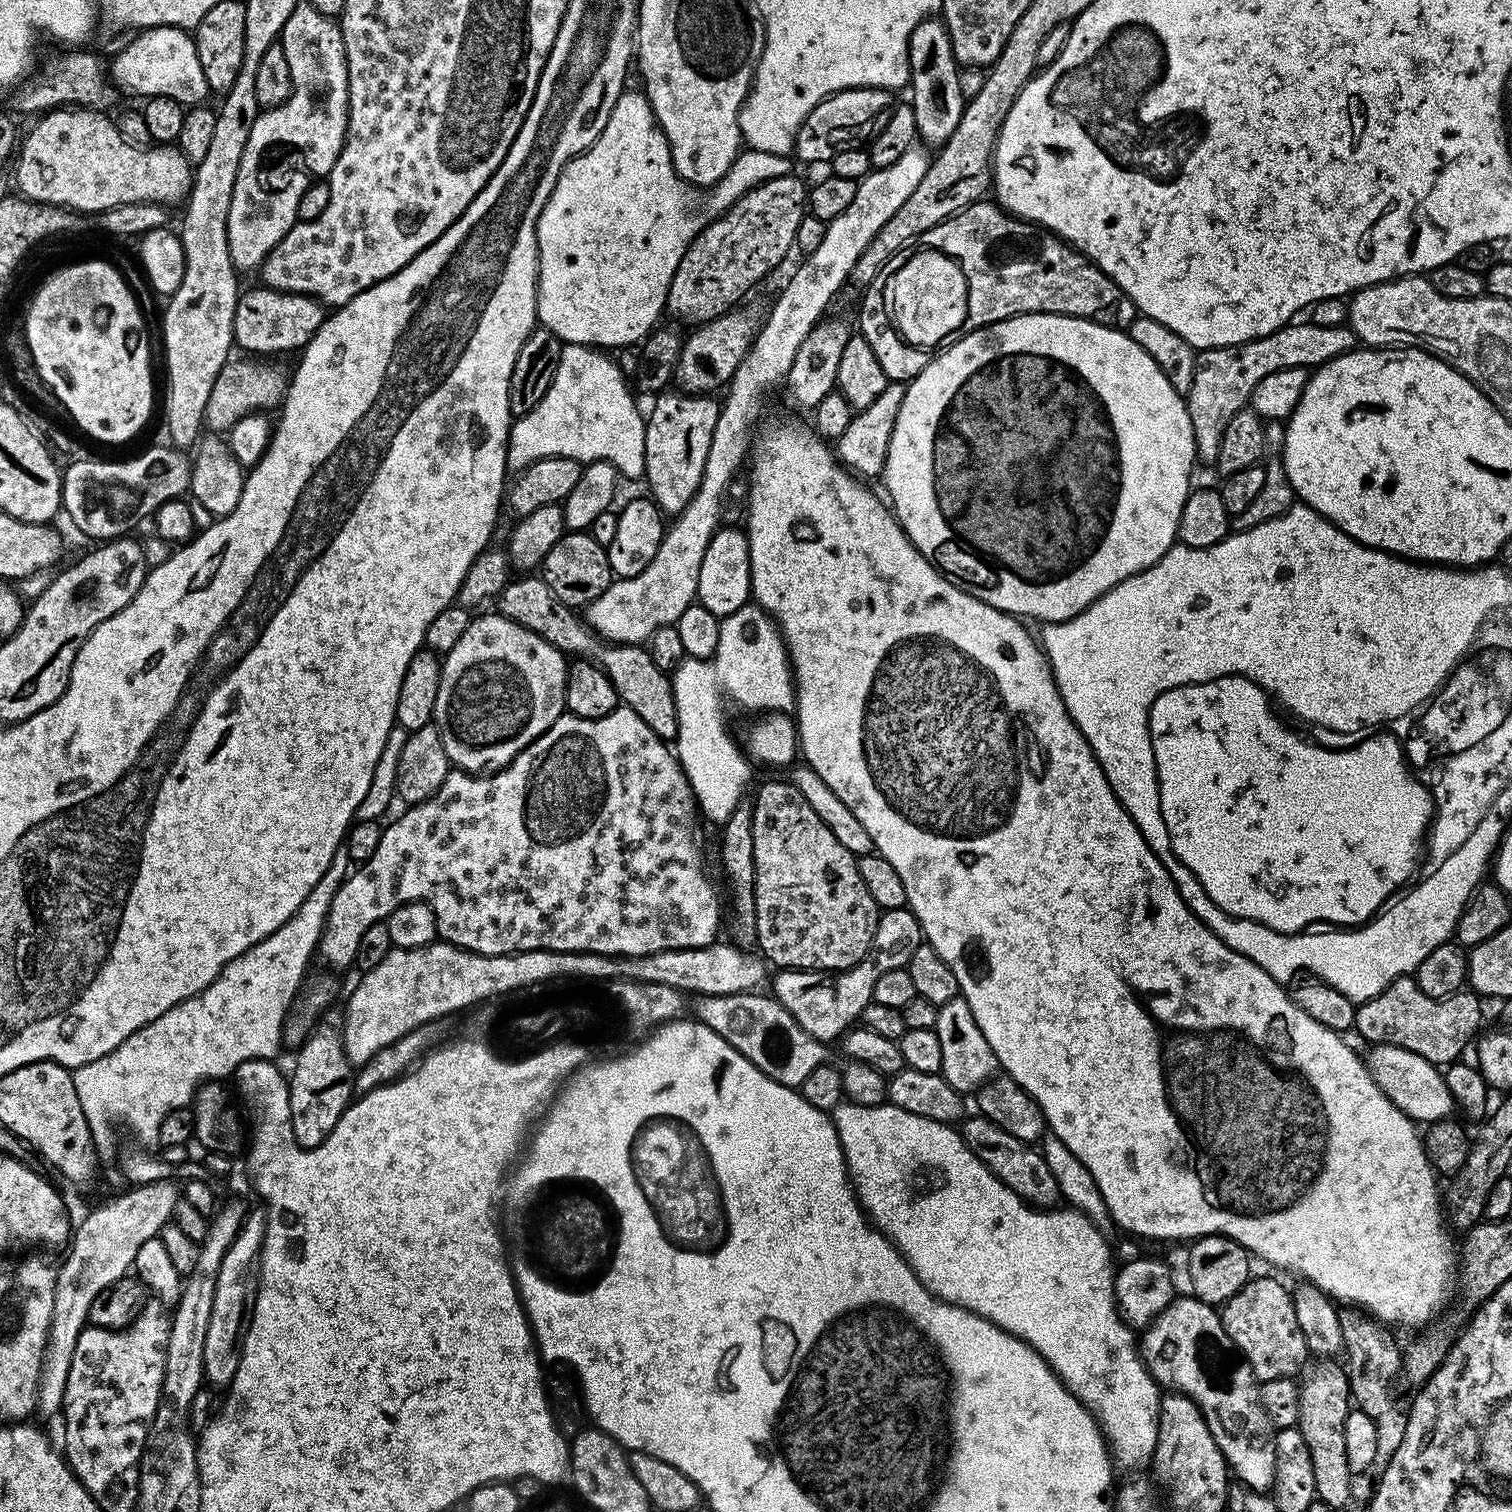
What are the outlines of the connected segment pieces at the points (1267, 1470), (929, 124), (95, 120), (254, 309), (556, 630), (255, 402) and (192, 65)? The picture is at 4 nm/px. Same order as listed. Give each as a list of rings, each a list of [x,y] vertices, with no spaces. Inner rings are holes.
[[[1192,1294],[1181,1295],[1156,1316],[1143,1336],[1142,1355],[1148,1373],[1157,1384],[1169,1384],[1169,1389],[1184,1393],[1197,1405],[1235,1477],[1237,1474],[1251,1491],[1267,1493],[1276,1482],[1274,1423],[1260,1401],[1261,1385],[1223,1329],[1219,1311]]]
[[[925,18],[912,31],[908,39],[908,70],[912,88],[910,103],[918,118],[918,137],[925,145],[939,146],[954,134],[966,103],[959,85],[961,69],[943,19]]]
[[[61,106],[55,110],[48,110],[43,113],[44,116],[36,125],[32,128],[32,133],[28,137],[23,137],[22,143],[18,148],[18,155],[16,160],[16,180],[14,176],[14,184],[18,189],[19,195],[25,200],[35,201],[37,204],[51,204],[56,205],[59,208],[67,210],[75,210],[80,212],[94,212],[94,214],[101,214],[110,208],[122,207],[124,204],[159,204],[163,206],[171,206],[170,204],[176,204],[187,197],[191,186],[192,178],[194,175],[193,165],[188,163],[188,159],[180,152],[179,147],[176,146],[152,146],[147,150],[142,148],[135,148],[130,146],[126,142],[122,142],[122,134],[116,129],[115,123],[110,119],[107,120],[104,116],[99,116],[101,113],[96,110],[73,110],[68,106]]]
[[[267,286],[259,287],[252,288],[249,292],[241,291],[237,295],[232,327],[235,347],[244,351],[241,353],[255,354],[260,358],[272,358],[275,352],[299,353],[324,325],[325,305],[315,296],[279,292],[276,288]]]
[[[528,574],[523,578],[525,580],[513,579],[498,596],[502,607],[512,608],[510,618],[553,644],[560,652],[573,652],[573,657],[587,658],[599,664],[620,695],[623,707],[634,710],[634,714],[638,714],[638,718],[642,718],[642,722],[646,722],[650,730],[657,732],[661,740],[675,741],[677,722],[672,681],[667,675],[664,677],[663,670],[652,661],[647,647],[601,640],[581,617],[579,620],[575,616],[577,613],[571,607],[553,597],[550,586],[539,575]]]
[[[256,358],[240,359],[244,360],[229,359],[214,382],[214,390],[210,390],[210,402],[206,402],[204,411],[204,428],[209,433],[227,433],[241,416],[264,414],[269,411],[267,408],[283,405],[290,383],[286,372],[284,376],[283,370],[275,368],[272,362],[261,362]]]
[[[157,27],[143,29],[128,46],[124,47],[109,63],[108,74],[116,85],[128,92],[140,95],[140,98],[168,96],[185,106],[200,106],[210,96],[206,82],[206,74],[202,74],[202,62],[198,62],[198,50],[195,39],[185,29],[180,27]]]

